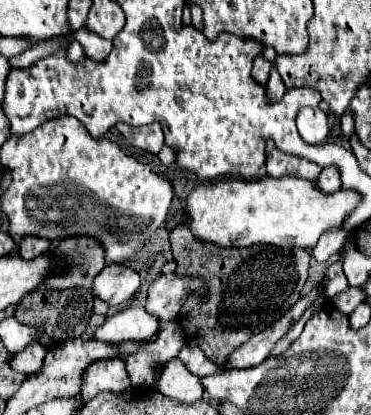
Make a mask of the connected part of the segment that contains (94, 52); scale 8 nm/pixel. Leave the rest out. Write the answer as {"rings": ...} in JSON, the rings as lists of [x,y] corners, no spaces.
{"rings":[[[86,27],[74,31],[71,35],[72,40],[82,41],[82,45],[86,45],[86,55],[94,61],[104,61],[110,51],[112,51],[112,41],[98,37],[96,33],[90,33]]]}

